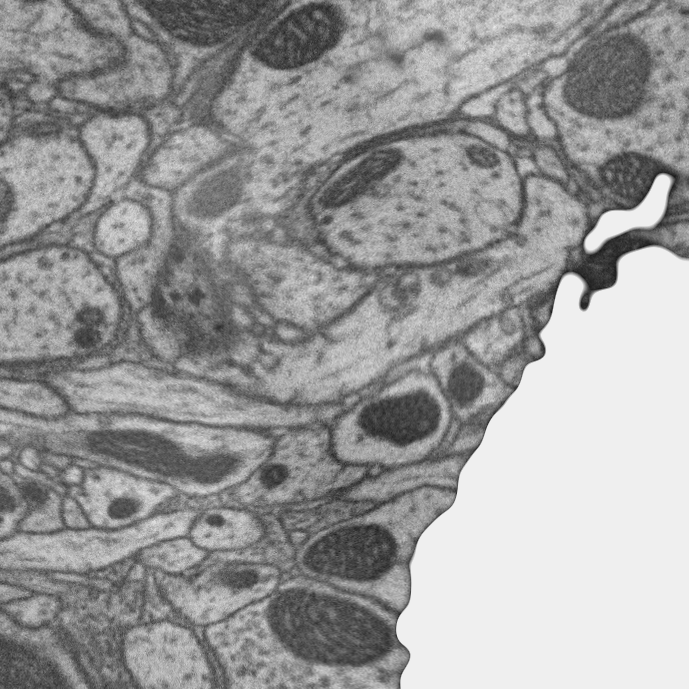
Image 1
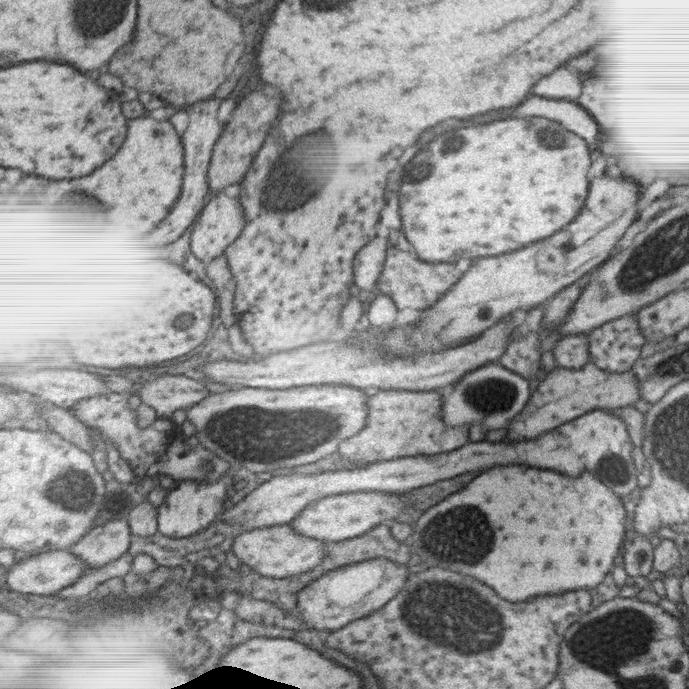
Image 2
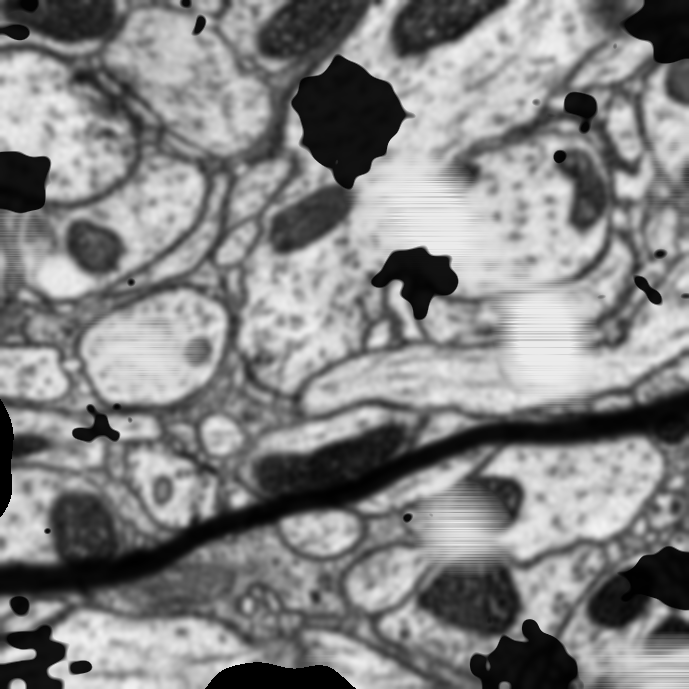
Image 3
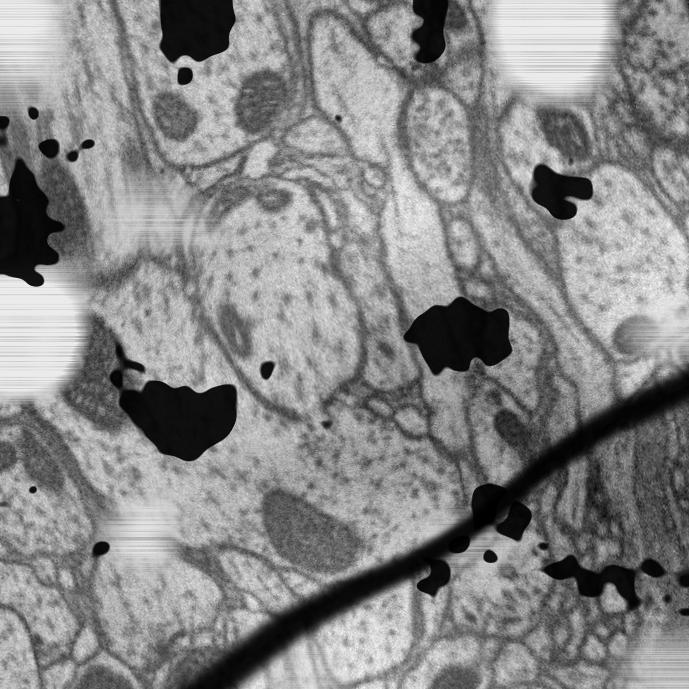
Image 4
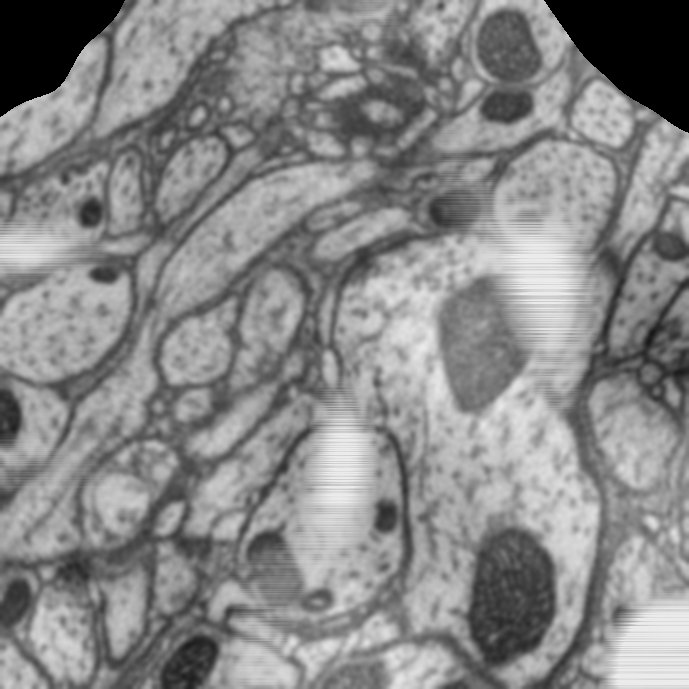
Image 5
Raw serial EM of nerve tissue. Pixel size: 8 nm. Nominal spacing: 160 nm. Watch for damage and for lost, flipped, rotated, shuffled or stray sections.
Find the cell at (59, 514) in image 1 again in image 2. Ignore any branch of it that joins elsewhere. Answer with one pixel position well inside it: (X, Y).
(111, 541)

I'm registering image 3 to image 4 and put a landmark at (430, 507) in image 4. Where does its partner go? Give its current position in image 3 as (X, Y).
(302, 364)

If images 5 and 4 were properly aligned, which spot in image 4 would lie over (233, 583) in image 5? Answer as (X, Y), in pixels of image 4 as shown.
(278, 173)

